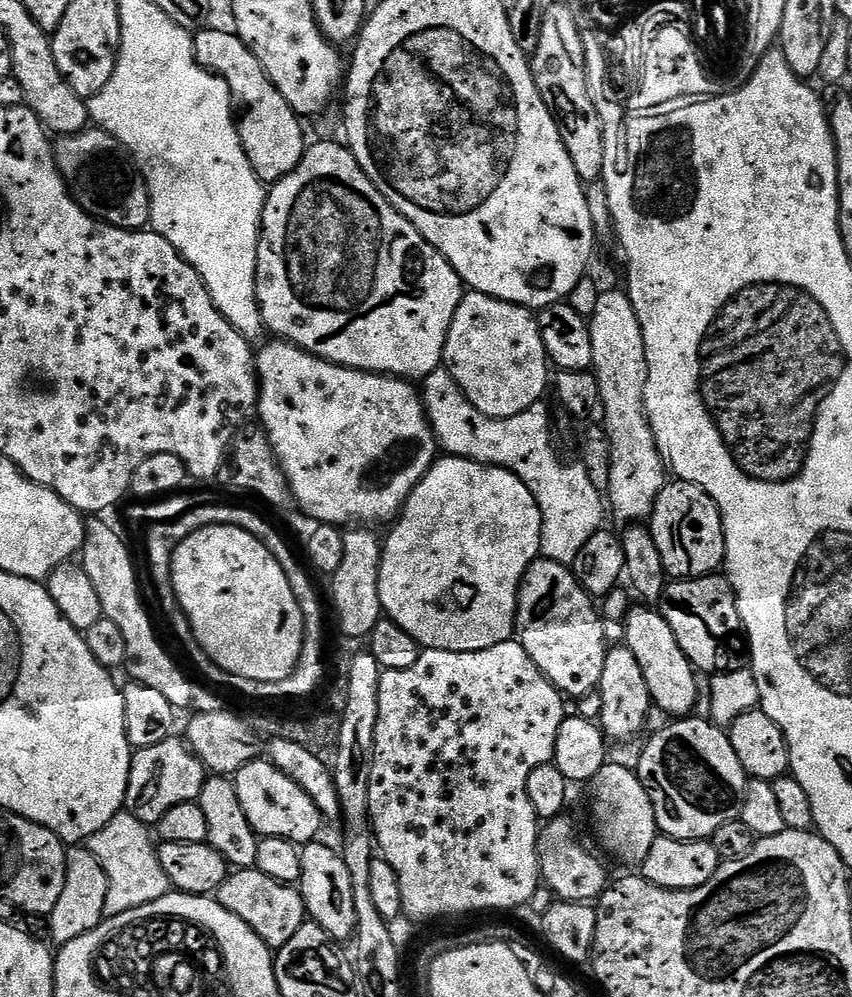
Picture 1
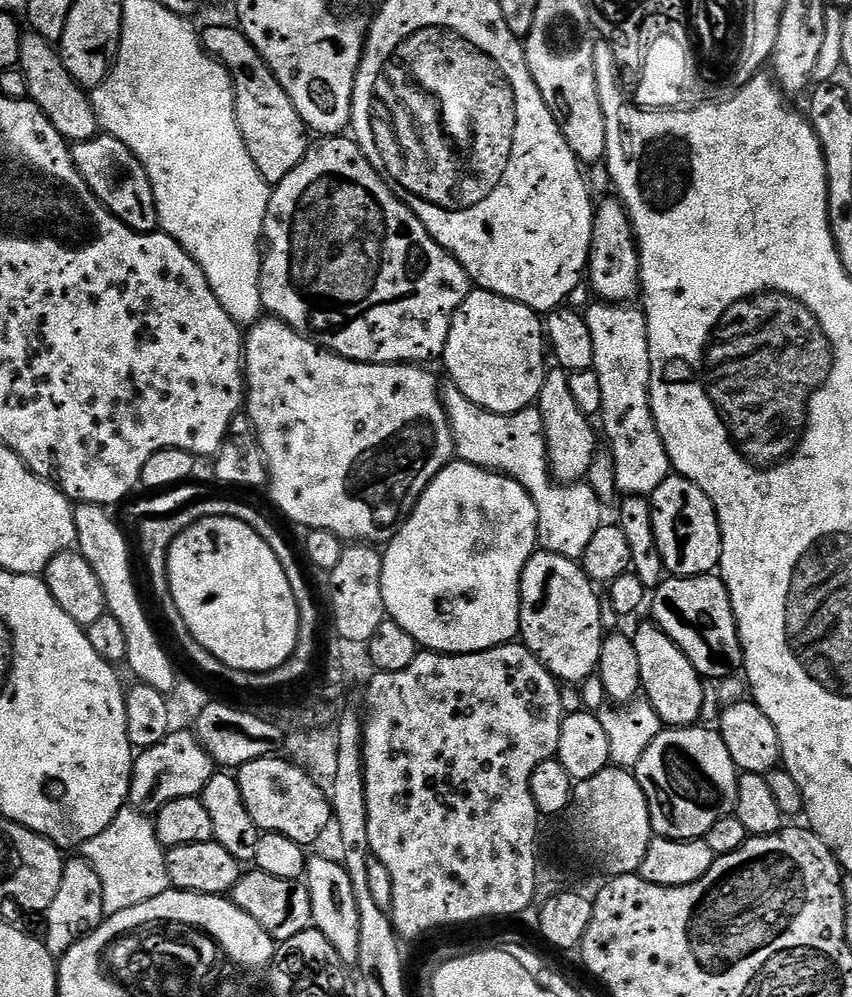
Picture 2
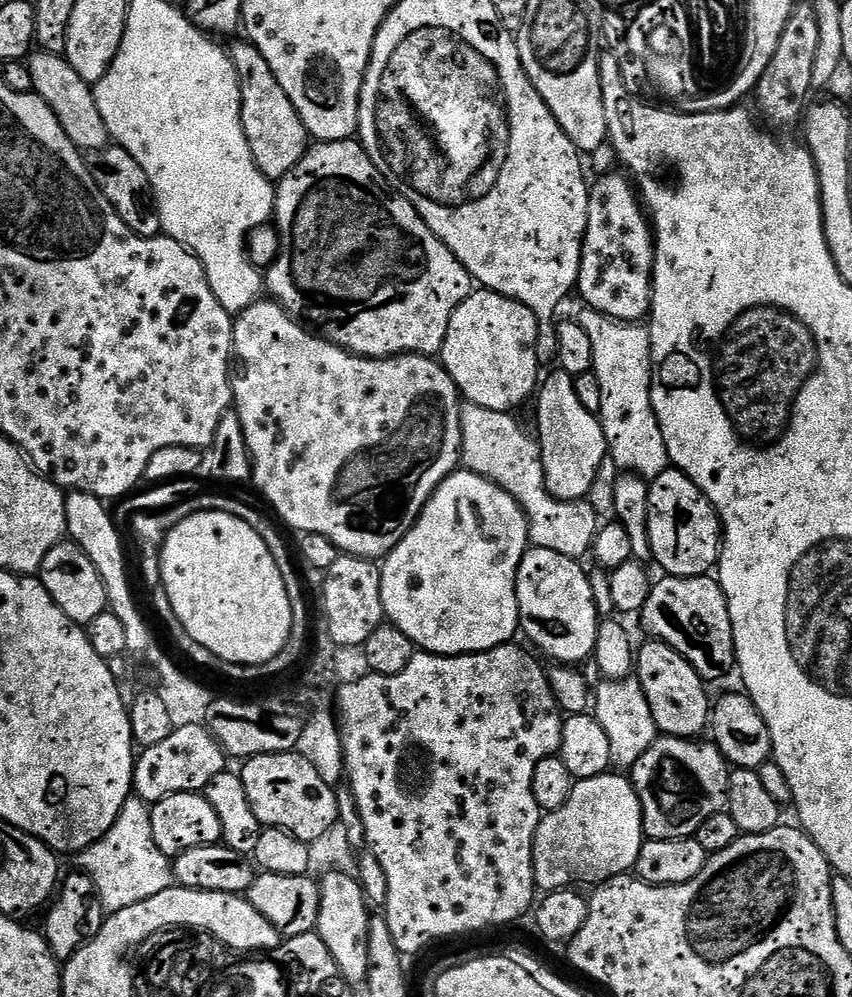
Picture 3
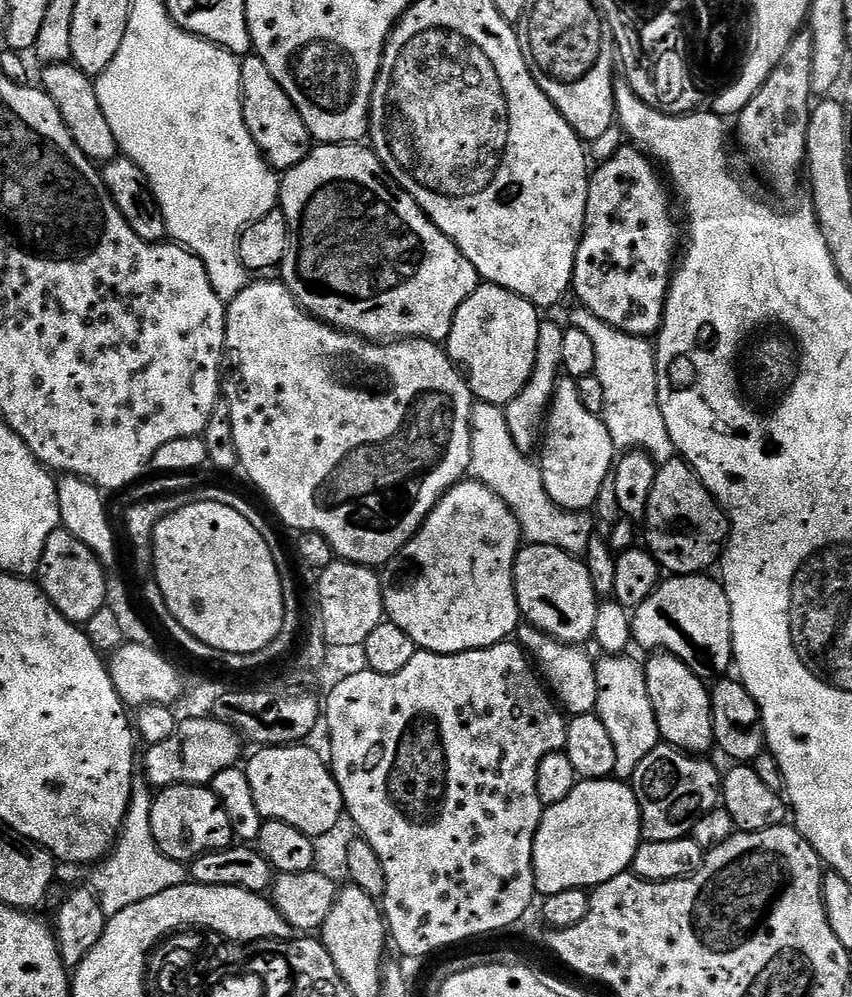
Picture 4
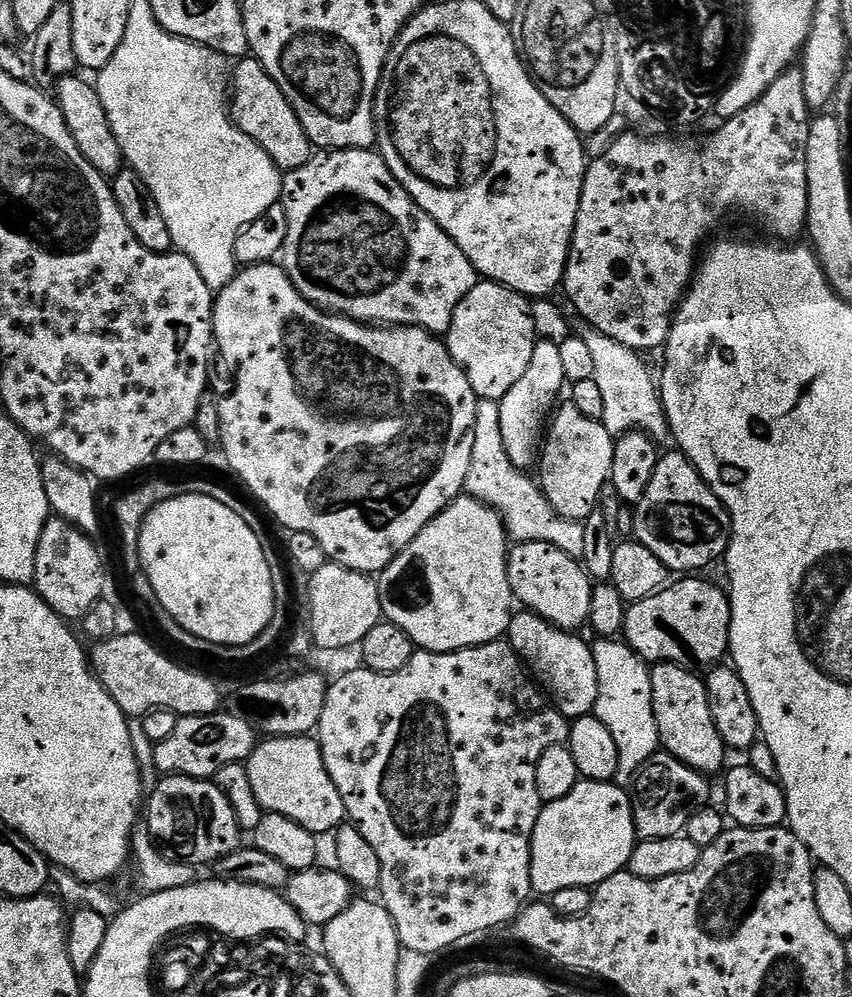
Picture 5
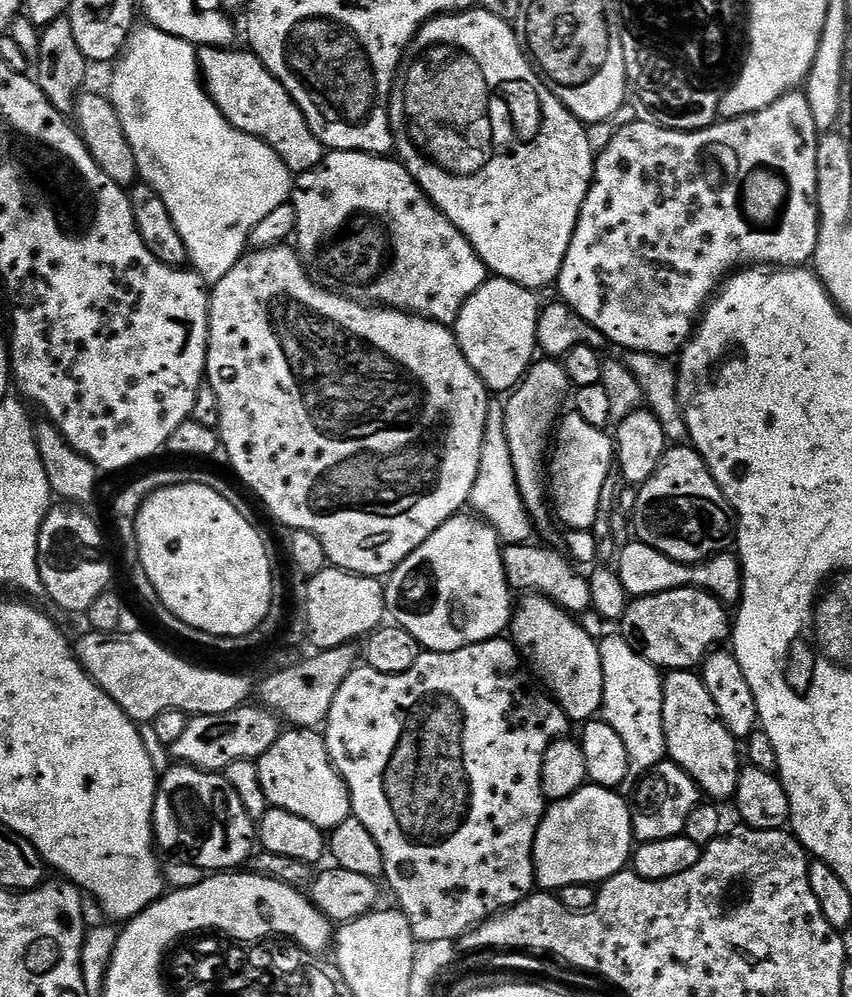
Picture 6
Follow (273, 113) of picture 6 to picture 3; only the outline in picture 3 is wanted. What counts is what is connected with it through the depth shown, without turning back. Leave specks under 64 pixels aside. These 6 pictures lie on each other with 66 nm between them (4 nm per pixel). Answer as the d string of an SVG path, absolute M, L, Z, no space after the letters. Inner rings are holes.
M243 43L230 48L240 83L240 121L258 170L262 170L267 180L278 182L286 174L290 174L294 166L298 166L310 147L310 137L286 90L282 90L278 78L274 78L274 70L270 70L266 58L262 58L262 54L252 43Z

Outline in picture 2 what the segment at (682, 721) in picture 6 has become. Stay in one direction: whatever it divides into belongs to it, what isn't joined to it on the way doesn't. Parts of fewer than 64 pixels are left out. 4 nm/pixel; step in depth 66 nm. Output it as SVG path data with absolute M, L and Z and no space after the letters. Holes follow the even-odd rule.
M655 623L640 624L631 633L634 651L638 653L638 670L643 699L658 714L664 725L670 728L690 728L704 712L705 681L696 673L690 658Z

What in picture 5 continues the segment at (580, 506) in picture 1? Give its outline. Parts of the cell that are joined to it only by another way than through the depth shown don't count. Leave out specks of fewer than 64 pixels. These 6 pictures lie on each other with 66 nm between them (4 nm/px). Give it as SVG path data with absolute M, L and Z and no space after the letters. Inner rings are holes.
M480 400L474 428L474 454L470 462L470 474L466 474L464 492L475 500L481 500L483 504L489 504L504 519L509 541L516 544L546 542L550 546L558 546L558 550L570 554L570 558L583 561L586 543L583 523L559 516L544 496L541 485L528 476L529 473L514 466L510 455L506 454L499 422L499 403L495 400Z

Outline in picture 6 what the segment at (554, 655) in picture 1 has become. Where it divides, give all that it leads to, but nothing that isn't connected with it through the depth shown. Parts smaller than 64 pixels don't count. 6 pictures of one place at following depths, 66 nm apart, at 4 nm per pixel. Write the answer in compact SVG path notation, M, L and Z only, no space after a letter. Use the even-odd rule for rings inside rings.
M535 543L509 544L503 549L504 573L508 579L508 587L520 594L539 594L547 596L549 600L555 602L560 608L573 614L581 614L589 611L592 606L590 598L590 586L588 576L583 572L563 551L555 552L552 548L535 548Z

